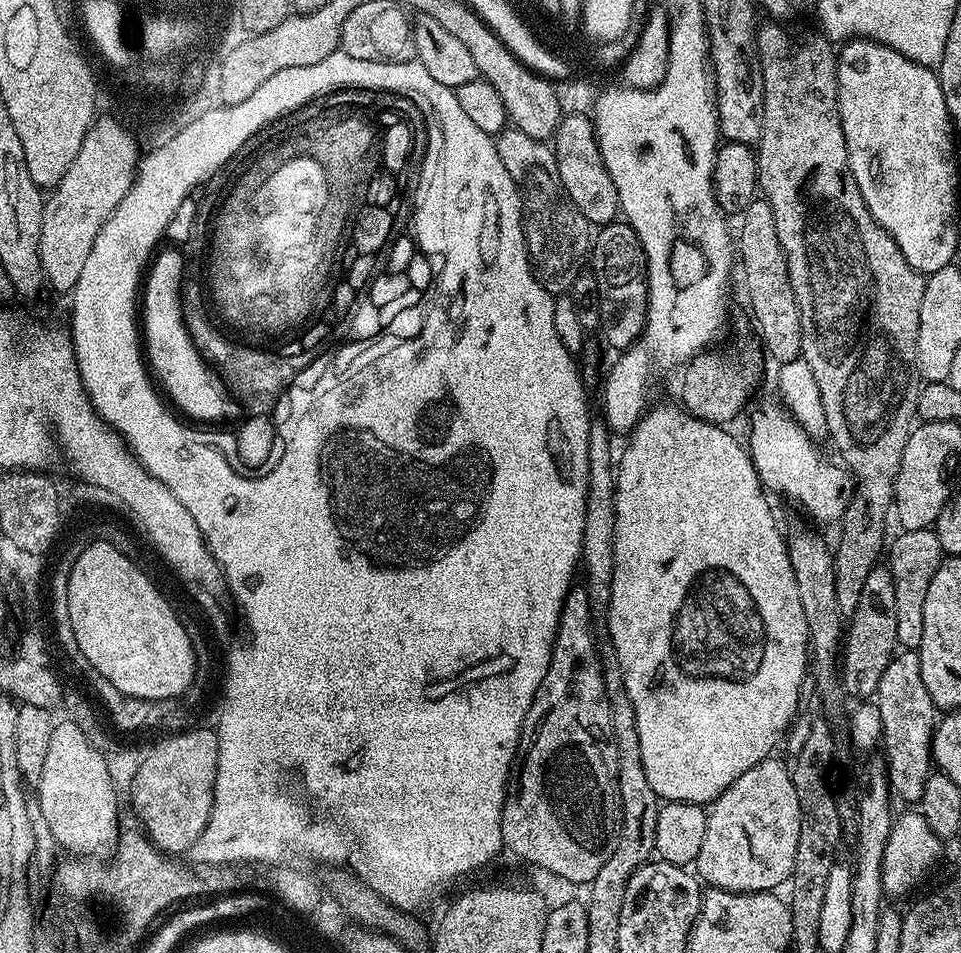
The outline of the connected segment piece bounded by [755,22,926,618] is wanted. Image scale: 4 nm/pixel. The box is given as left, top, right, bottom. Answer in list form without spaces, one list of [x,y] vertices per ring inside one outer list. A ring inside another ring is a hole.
[[[768,22],[772,24],[761,23],[756,30],[756,55],[760,62],[760,69],[762,69],[762,82],[764,83],[764,117],[762,118],[762,134],[760,135],[760,142],[758,147],[755,149],[756,153],[756,171],[758,173],[758,188],[762,193],[763,199],[770,202],[770,206],[774,210],[774,226],[778,226],[778,238],[782,242],[784,247],[784,253],[788,259],[788,269],[790,270],[790,282],[794,288],[795,301],[798,302],[799,318],[802,322],[802,346],[800,351],[802,353],[802,359],[807,362],[810,366],[811,372],[814,374],[814,386],[818,390],[818,394],[822,398],[822,410],[826,410],[826,426],[828,427],[826,436],[827,439],[832,439],[834,447],[840,451],[839,459],[842,461],[843,467],[847,469],[854,481],[854,498],[849,499],[846,510],[844,511],[842,519],[839,521],[838,527],[840,527],[840,541],[834,544],[834,555],[832,561],[834,562],[834,594],[838,594],[838,610],[845,618],[850,618],[854,614],[854,610],[858,608],[858,597],[862,594],[862,586],[866,582],[866,577],[870,574],[870,570],[877,567],[879,558],[881,559],[882,553],[886,548],[886,540],[884,544],[884,523],[887,522],[888,516],[890,520],[890,513],[894,508],[894,493],[896,490],[896,475],[900,472],[900,463],[902,462],[902,450],[906,450],[906,442],[908,441],[908,435],[911,434],[914,427],[914,413],[916,410],[916,394],[918,391],[917,381],[914,379],[914,365],[916,363],[916,343],[918,342],[918,317],[919,311],[922,308],[922,295],[925,290],[926,278],[923,273],[920,273],[912,265],[906,262],[906,258],[903,257],[901,250],[898,249],[898,244],[894,242],[893,236],[881,224],[873,218],[870,214],[869,207],[865,204],[865,199],[862,198],[858,184],[852,177],[852,171],[849,166],[849,155],[846,154],[846,138],[842,134],[842,126],[840,125],[840,107],[838,106],[838,78],[836,77],[836,57],[837,53],[834,51],[833,45],[830,43],[827,36],[823,34],[817,34],[808,32],[805,36],[795,36],[792,32],[787,32],[785,25],[780,22]],[[864,276],[864,282],[870,282],[870,290],[868,286],[864,288],[866,290],[866,298],[872,296],[872,302],[876,302],[876,308],[874,308],[874,314],[872,314],[872,324],[838,324],[838,322],[846,322],[846,306],[852,306],[852,290],[856,288],[856,284],[860,282],[860,278]]]

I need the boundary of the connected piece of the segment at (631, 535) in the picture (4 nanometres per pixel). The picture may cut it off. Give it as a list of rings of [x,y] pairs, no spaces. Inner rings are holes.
[[[679,403],[660,404],[649,407],[641,417],[635,428],[627,437],[628,445],[624,453],[619,453],[616,474],[616,525],[614,526],[614,574],[612,575],[612,593],[608,603],[606,621],[608,629],[606,635],[611,640],[616,657],[622,670],[622,678],[626,682],[626,694],[634,706],[634,718],[638,730],[638,742],[642,746],[642,766],[646,766],[646,778],[650,786],[654,786],[657,796],[661,801],[677,800],[687,804],[701,806],[711,805],[721,794],[727,790],[736,778],[745,774],[750,766],[758,766],[758,762],[769,759],[776,748],[776,743],[784,736],[796,707],[802,704],[802,694],[772,694],[772,612],[800,612],[802,602],[798,598],[798,582],[794,576],[736,576],[736,568],[728,568],[724,560],[716,560],[714,556],[720,556],[720,552],[788,552],[785,533],[776,525],[772,517],[772,508],[768,505],[769,493],[760,483],[760,475],[748,454],[748,449],[740,444],[728,433],[727,427],[719,424],[711,424],[705,420],[694,418],[689,412],[684,411]],[[652,538],[666,538],[666,544],[680,556],[680,552],[704,552],[704,568],[696,568],[692,576],[688,576],[688,584],[684,584],[684,596],[680,601],[684,604],[676,604],[677,611],[674,620],[670,620],[670,614],[666,612],[662,604],[664,596],[664,582],[672,582],[672,572],[676,572],[676,558],[662,550],[662,546],[652,546]],[[700,584],[700,613],[688,620],[684,628],[686,618],[685,608],[694,600],[694,589]]]

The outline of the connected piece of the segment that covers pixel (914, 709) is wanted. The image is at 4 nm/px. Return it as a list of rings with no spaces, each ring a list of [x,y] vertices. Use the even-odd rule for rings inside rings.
[[[900,650],[892,657],[890,666],[882,674],[878,682],[878,690],[874,697],[874,703],[881,711],[881,730],[883,755],[888,761],[888,786],[897,797],[904,800],[918,802],[922,798],[922,790],[926,790],[926,778],[932,775],[934,765],[932,763],[932,735],[936,733],[938,723],[938,709],[934,698],[926,690],[922,682],[922,662],[920,653],[916,650]]]

